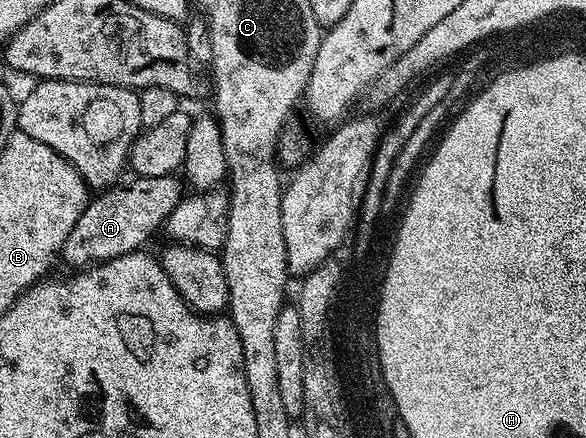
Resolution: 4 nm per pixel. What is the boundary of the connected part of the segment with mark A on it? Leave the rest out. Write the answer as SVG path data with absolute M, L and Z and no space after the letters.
M171 174L149 178L136 176L131 180L133 182L129 186L117 184L97 193L82 216L78 216L78 224L74 224L70 236L66 236L62 251L62 262L64 258L65 264L72 266L68 268L84 268L89 264L108 262L111 258L134 254L147 247L144 245L151 240L152 233L167 223L170 212L178 208L181 198L186 194L181 179Z

